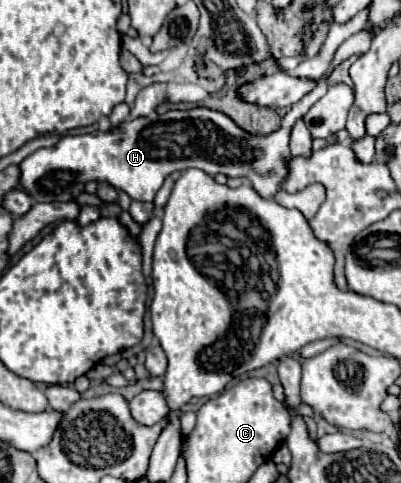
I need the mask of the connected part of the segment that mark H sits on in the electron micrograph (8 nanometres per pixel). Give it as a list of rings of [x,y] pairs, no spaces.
[[[368,23],[360,33],[346,39],[330,61],[330,69],[322,75],[322,85],[318,85],[312,93],[300,99],[290,113],[282,119],[282,127],[270,135],[256,137],[240,129],[230,117],[220,111],[212,111],[206,107],[198,107],[192,111],[168,111],[166,115],[148,115],[138,119],[128,119],[110,131],[94,131],[86,135],[68,135],[60,143],[48,149],[38,149],[28,155],[20,167],[20,189],[26,191],[34,203],[46,201],[68,201],[70,187],[78,181],[108,181],[112,187],[122,189],[132,200],[154,201],[154,195],[162,187],[164,179],[172,171],[182,169],[202,169],[208,175],[216,175],[216,171],[226,177],[246,177],[252,187],[262,197],[274,197],[274,193],[282,187],[282,181],[288,173],[286,161],[290,159],[288,137],[290,129],[328,89],[328,75],[348,57],[362,55],[370,49],[374,25]]]

